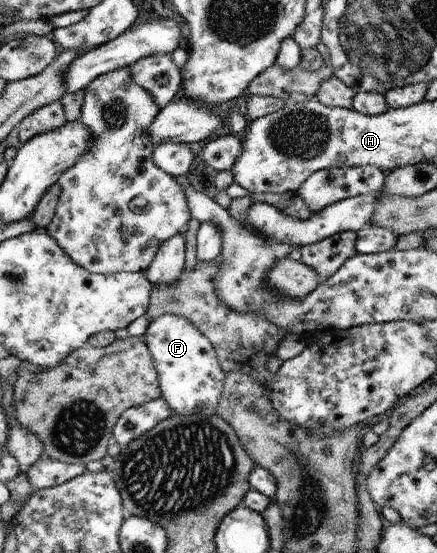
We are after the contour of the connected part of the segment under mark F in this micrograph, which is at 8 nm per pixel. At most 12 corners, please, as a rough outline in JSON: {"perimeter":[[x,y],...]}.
{"perimeter":[[176,314],[144,340],[171,414],[216,414],[225,372]]}

